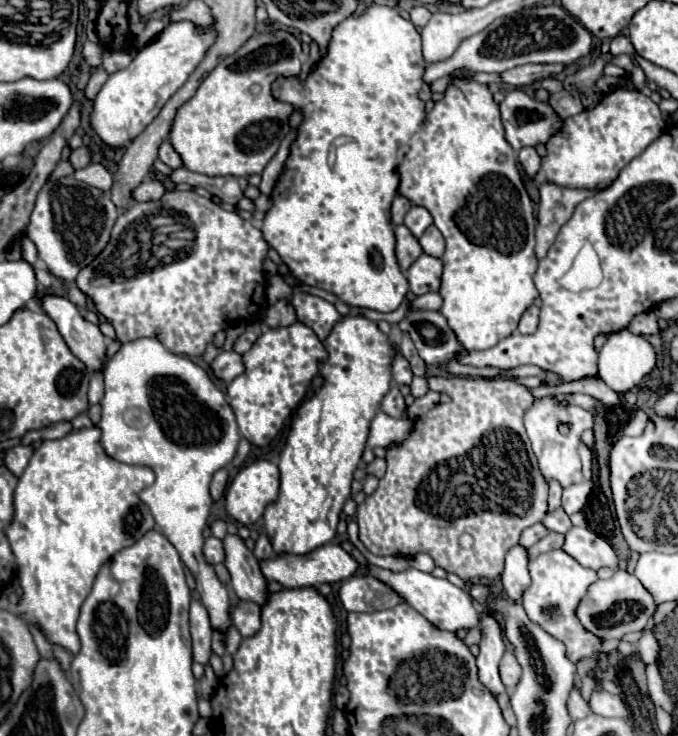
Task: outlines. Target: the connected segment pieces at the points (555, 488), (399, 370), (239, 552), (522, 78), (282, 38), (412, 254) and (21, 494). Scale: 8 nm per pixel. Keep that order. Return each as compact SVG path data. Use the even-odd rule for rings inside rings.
M552 480L552 482L550 482L550 496L548 496L550 510L558 508L558 506L560 506L560 500L562 500L562 486L560 486L560 482Z
M396 354L394 360L392 360L392 378L398 384L410 384L412 378L414 378L408 360L404 360L404 356L400 356L400 354Z
M226 536L224 538L226 550L226 568L230 572L230 586L234 588L240 600L252 600L258 606L264 606L270 592L268 580L260 572L260 564L256 562L254 554L244 546L240 536Z
M526 64L526 66L518 66L518 68L512 68L512 70L504 72L502 80L506 84L512 84L512 86L520 88L520 86L532 84L536 80L554 76L554 74L562 74L564 70L566 70L564 64Z
M266 30L262 34L252 36L244 46L240 46L232 56L224 58L200 84L196 94L178 110L172 130L170 142L176 152L182 156L184 168L206 174L206 176L252 176L262 174L264 166L278 152L280 142L290 132L290 114L294 106L282 100L276 100L272 94L272 84L280 78L298 78L302 64L302 40L286 30Z
M396 226L394 234L396 234L398 266L400 266L402 272L406 272L410 268L410 264L422 254L422 248L420 248L418 240L412 236L412 232L406 226Z
M96 426L70 432L62 440L44 440L18 480L14 490L14 520L6 528L6 538L16 556L18 584L22 588L14 612L26 624L40 628L50 644L62 646L72 656L80 652L76 634L78 612L92 590L98 570L112 560L116 552L136 544L136 540L156 524L148 506L138 498L138 494L152 486L152 482L154 474L150 468L130 466L108 458L100 446L100 430Z

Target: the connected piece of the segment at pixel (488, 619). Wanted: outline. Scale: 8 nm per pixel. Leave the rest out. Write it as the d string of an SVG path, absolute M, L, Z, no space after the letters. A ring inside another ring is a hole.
M492 612L480 614L480 630L482 630L482 642L480 642L480 654L476 656L480 682L492 694L498 696L500 692L504 692L504 684L498 676L498 664L506 650L504 632L502 632L502 626L498 624L498 620L492 616Z

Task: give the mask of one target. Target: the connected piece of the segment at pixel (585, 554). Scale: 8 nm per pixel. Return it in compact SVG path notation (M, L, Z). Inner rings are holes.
M576 526L568 530L562 550L568 552L572 558L576 558L582 566L592 570L600 570L602 566L618 570L620 564L620 558L616 556L608 540L592 532L588 526Z

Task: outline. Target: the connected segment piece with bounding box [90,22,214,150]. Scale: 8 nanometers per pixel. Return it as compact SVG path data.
M192 22L168 24L154 42L138 50L128 68L110 74L106 84L96 94L90 114L90 126L100 140L112 150L120 150L140 136L140 132L160 114L160 108L168 102L168 98L188 80L212 42L212 28L198 30Z

